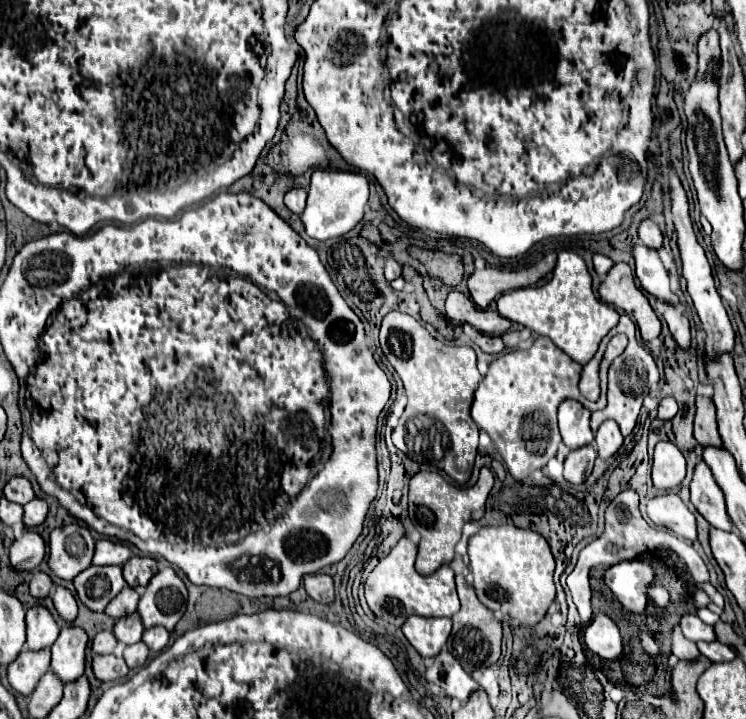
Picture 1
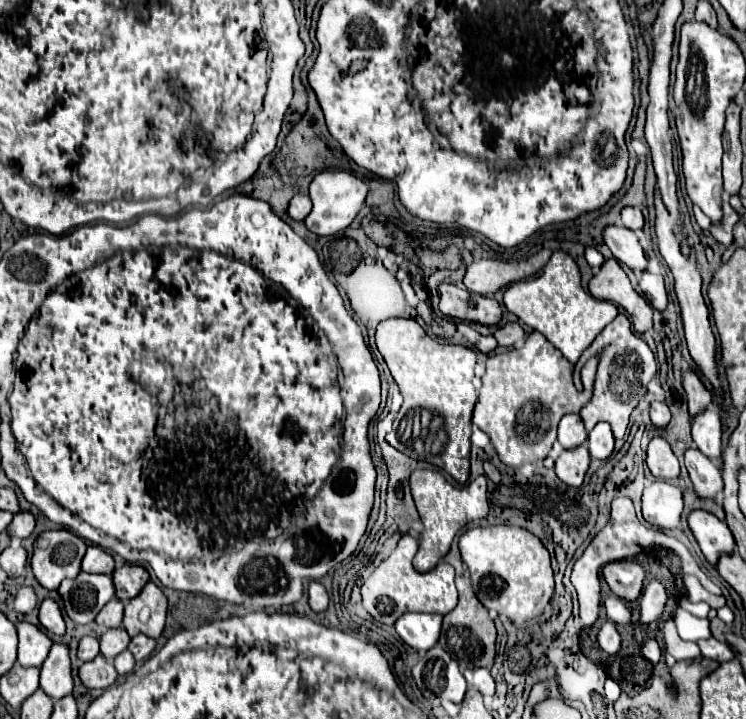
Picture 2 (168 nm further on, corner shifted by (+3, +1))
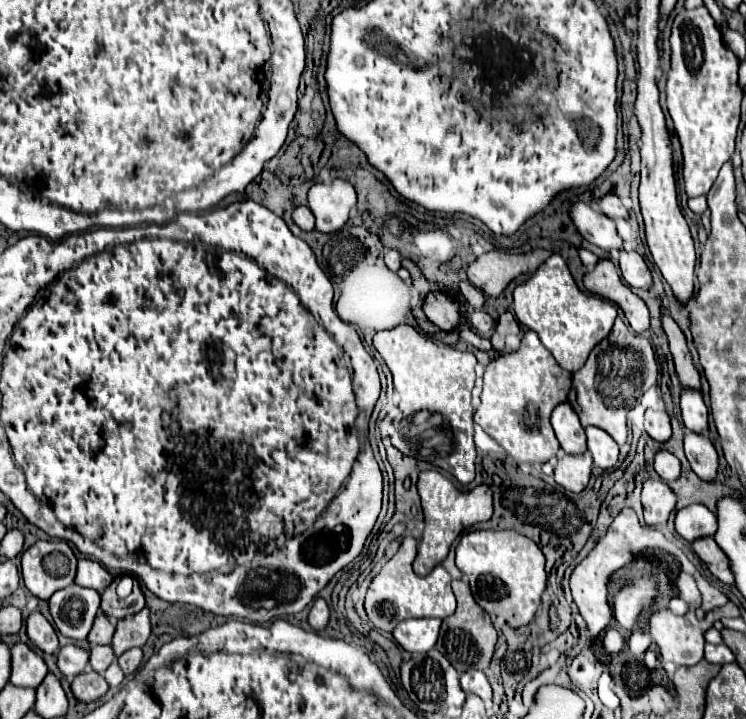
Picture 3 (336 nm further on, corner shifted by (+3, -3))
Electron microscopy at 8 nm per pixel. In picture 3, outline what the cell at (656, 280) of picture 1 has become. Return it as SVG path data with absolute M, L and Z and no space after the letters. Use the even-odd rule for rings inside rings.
M582 201L576 203L570 209L570 215L572 215L572 221L576 223L578 231L582 233L582 237L586 241L590 241L592 245L598 245L606 253L624 249L622 237L618 235L618 229L616 229L616 223L610 217L598 213L588 203L582 203Z

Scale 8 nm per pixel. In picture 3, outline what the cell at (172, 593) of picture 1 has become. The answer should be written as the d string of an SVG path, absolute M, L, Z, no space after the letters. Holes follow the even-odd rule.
M144 607L136 615L116 621L116 633L112 639L112 647L114 647L116 657L122 655L126 649L144 647L150 633L152 633L152 623L150 623L150 609L148 607Z

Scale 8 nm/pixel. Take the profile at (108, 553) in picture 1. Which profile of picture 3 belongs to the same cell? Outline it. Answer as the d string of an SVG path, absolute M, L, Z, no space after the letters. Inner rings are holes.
M80 557L78 561L78 573L76 573L76 583L82 587L94 587L98 593L104 593L104 589L112 583L110 571L106 571L98 561Z

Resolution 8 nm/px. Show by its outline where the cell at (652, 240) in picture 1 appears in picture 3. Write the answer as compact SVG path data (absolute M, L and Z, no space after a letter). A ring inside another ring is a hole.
M606 195L606 197L602 197L602 199L598 201L598 205L600 205L600 209L604 211L604 215L608 215L608 217L612 217L612 219L616 219L616 217L628 219L628 209L622 205L622 201L620 201L616 195Z

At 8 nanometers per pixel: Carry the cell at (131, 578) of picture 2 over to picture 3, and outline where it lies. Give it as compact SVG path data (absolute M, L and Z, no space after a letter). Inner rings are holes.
M116 577L110 587L104 591L102 595L102 611L110 617L110 619L122 619L122 617L128 617L128 615L134 615L138 609L142 609L146 605L144 601L144 593L140 589L140 583L138 579L134 579L134 589L128 597L120 599L118 593L116 593L116 585L118 585L120 577Z

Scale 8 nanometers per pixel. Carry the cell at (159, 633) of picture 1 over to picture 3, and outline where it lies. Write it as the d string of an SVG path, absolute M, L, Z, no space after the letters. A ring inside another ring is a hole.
M132 647L128 651L124 651L120 657L118 657L118 663L122 667L122 671L126 675L132 675L134 671L138 671L138 667L142 665L142 657L144 657L144 651L138 649L138 647Z

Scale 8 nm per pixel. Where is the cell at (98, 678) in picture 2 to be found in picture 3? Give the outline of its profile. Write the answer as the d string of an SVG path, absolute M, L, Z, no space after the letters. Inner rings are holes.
M84 671L82 675L76 675L72 681L72 693L84 703L100 699L102 695L106 695L106 691L108 691L108 683L104 675L96 671Z

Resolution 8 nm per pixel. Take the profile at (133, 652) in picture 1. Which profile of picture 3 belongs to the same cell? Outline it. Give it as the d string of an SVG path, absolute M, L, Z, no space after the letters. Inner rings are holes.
M116 661L106 669L104 677L106 677L106 681L108 681L110 687L118 687L124 681L124 673L122 673L122 669L120 669L120 665Z

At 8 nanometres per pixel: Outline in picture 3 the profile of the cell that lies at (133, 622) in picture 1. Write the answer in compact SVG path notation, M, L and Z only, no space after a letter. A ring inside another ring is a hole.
M92 645L90 647L90 665L94 671L98 673L106 671L112 661L114 661L112 645Z

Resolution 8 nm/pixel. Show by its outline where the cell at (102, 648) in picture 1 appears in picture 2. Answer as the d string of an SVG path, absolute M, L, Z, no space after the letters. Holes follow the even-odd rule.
M82 637L78 643L78 659L80 661L92 661L98 655L98 639L94 637Z

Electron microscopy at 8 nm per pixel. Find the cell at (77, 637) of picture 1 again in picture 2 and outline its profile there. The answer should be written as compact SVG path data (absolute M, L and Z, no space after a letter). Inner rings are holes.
M54 643L48 659L40 669L40 689L54 701L72 693L72 669L68 647Z

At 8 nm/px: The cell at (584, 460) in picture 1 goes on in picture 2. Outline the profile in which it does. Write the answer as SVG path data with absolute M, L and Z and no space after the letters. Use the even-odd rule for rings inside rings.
M580 445L576 449L560 453L560 457L556 459L556 475L570 487L580 487L588 471L588 465L590 465L590 453L586 445Z

